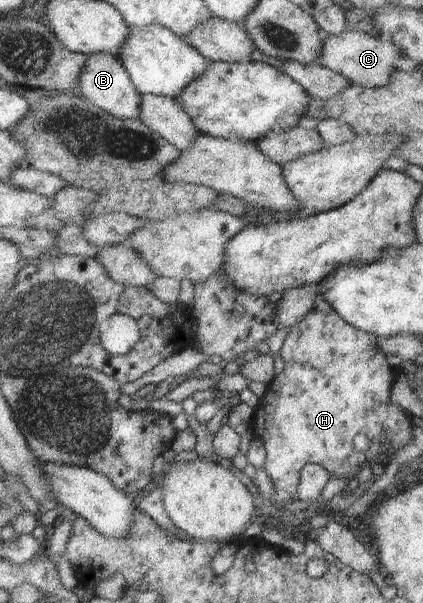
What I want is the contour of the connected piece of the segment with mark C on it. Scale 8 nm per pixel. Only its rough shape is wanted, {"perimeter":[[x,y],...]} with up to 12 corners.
{"perimeter":[[368,29],[328,35],[318,63],[386,87],[400,48]]}

